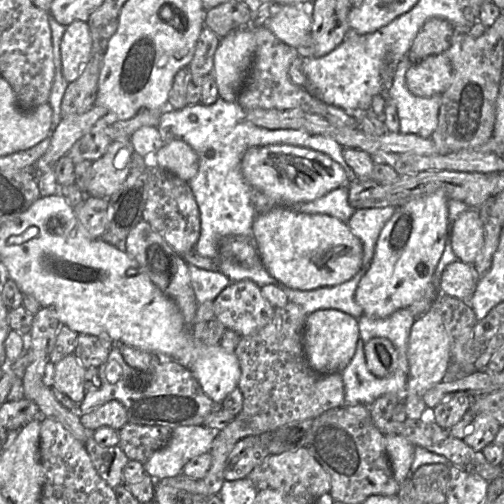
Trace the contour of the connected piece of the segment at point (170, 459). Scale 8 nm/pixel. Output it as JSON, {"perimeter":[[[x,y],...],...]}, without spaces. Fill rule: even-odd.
{"perimeter":[[[204,424],[172,429],[168,443],[144,464],[145,473],[156,481],[181,474],[190,459],[211,450],[215,437],[216,431]]]}

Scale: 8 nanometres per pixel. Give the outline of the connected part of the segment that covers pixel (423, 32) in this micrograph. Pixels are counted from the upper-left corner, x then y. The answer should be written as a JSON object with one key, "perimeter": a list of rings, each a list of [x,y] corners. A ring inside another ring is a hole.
{"perimeter":[[[442,18],[428,19],[417,33],[406,55],[411,64],[444,53],[450,46],[453,27]]]}

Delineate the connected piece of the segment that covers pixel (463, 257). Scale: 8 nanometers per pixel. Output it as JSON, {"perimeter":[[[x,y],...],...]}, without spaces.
{"perimeter":[[[478,210],[465,211],[451,223],[448,242],[457,261],[475,262],[484,245],[484,229]]]}

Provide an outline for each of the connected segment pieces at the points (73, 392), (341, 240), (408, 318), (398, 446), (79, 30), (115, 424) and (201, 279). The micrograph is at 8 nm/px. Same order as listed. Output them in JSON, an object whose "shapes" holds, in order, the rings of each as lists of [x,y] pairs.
{"shapes":[[[[74,353],[69,354],[53,365],[51,369],[52,385],[79,405],[86,394],[86,369]]],[[[278,205],[256,217],[251,237],[265,269],[292,289],[335,286],[352,279],[362,266],[362,242],[346,223],[329,215],[302,213]]],[[[408,308],[399,309],[385,318],[363,315],[358,319],[360,340],[366,343],[374,337],[388,338],[395,344],[400,360],[401,354],[404,354],[407,366],[409,335],[415,321]]],[[[397,434],[385,435],[384,441],[394,478],[401,484],[410,475],[415,446],[404,436]]],[[[75,20],[62,36],[60,56],[62,75],[70,83],[84,71],[91,56],[92,40],[87,22]]],[[[112,400],[90,413],[81,415],[80,421],[91,432],[102,427],[111,427],[120,430],[128,423],[128,416],[123,404]]],[[[188,265],[190,282],[198,304],[214,301],[219,293],[230,285],[230,279],[217,270],[209,271]]]]}

